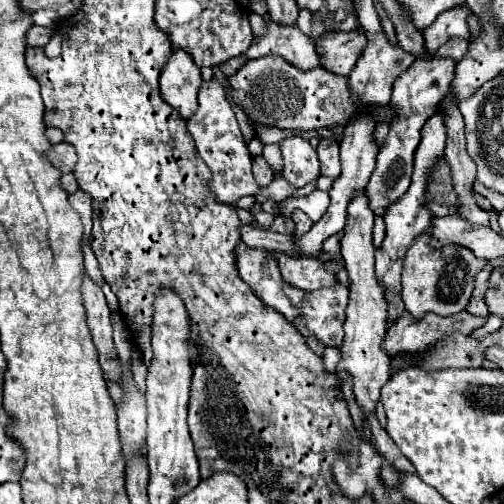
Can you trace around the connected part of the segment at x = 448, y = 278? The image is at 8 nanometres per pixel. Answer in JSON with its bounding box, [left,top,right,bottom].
[402,227,486,319]

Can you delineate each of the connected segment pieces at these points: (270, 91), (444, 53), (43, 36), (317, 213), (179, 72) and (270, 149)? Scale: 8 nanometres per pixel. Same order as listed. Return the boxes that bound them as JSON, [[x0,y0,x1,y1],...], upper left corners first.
[[228,57,356,129],[434,39,468,63],[26,27,52,47],[282,189,330,221],[160,51,202,119],[262,143,282,175]]

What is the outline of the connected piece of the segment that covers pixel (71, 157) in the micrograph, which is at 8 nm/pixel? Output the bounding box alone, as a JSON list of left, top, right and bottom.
[46,143,76,173]

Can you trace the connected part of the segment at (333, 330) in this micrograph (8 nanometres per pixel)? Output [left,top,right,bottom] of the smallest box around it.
[300,281,348,345]

